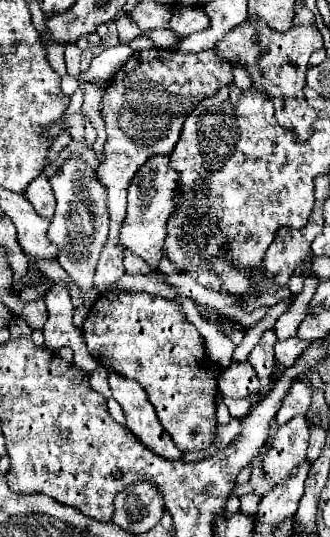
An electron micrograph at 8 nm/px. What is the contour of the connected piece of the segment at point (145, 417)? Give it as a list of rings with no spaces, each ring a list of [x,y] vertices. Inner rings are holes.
[[[111,373],[109,387],[111,387],[113,399],[123,409],[127,427],[133,431],[133,435],[137,435],[139,441],[149,449],[153,449],[155,453],[167,459],[179,459],[181,451],[173,445],[169,433],[159,425],[155,409],[149,403],[147,393],[141,389],[141,385],[133,379]]]

